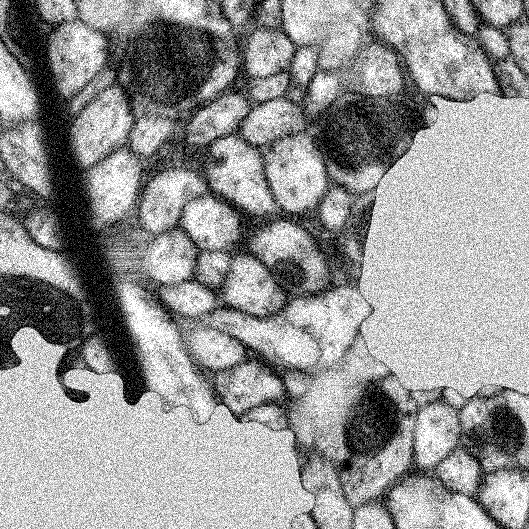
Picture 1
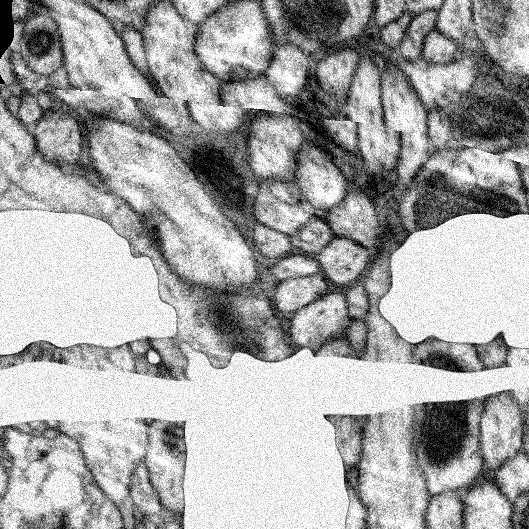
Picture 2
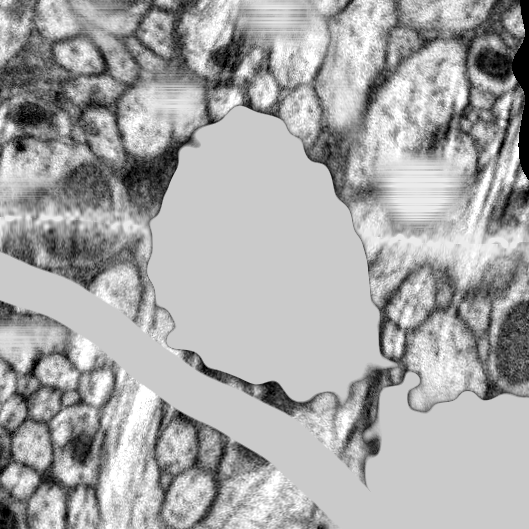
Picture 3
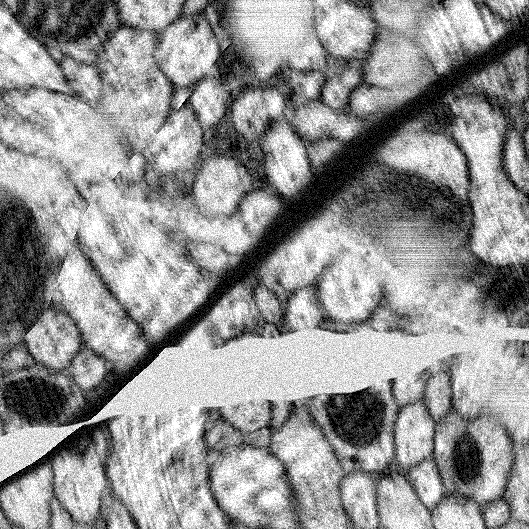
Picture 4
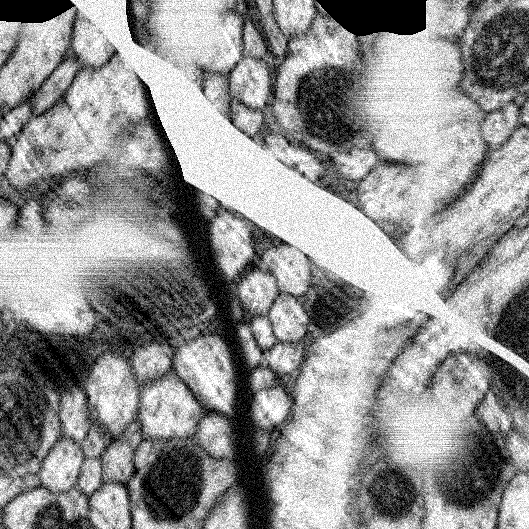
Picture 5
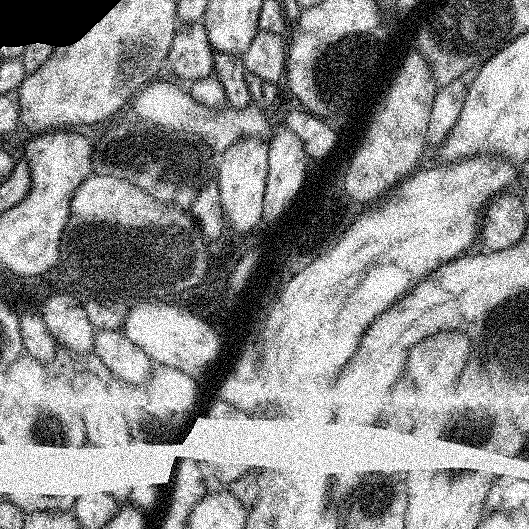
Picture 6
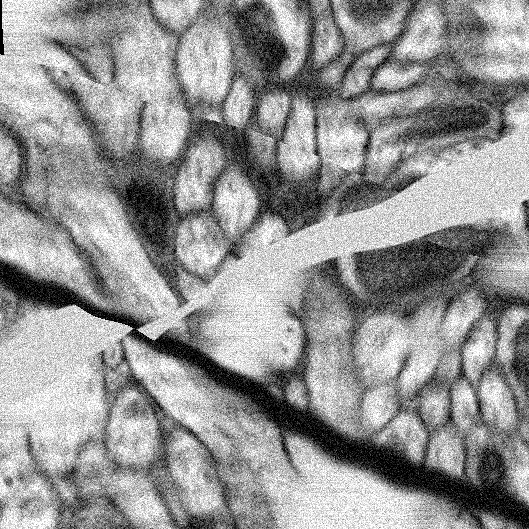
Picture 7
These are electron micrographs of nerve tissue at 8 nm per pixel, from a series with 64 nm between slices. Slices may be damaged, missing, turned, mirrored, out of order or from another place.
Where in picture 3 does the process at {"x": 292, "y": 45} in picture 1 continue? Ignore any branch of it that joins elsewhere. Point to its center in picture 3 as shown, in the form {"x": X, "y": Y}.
{"x": 157, "y": 36}

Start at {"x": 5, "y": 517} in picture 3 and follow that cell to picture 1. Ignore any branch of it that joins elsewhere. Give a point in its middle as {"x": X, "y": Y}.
{"x": 508, "y": 495}

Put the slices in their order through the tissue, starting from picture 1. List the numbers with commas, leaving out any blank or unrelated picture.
1, 5, 4, 6, 2, 7, 3

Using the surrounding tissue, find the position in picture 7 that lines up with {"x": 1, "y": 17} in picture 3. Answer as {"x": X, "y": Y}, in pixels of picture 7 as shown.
{"x": 490, "y": 30}

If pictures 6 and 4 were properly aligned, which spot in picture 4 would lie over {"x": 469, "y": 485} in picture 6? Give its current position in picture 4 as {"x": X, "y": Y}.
{"x": 22, "y": 420}

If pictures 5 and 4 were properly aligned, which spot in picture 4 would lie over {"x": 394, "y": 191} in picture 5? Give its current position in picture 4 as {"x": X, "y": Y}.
{"x": 170, "y": 146}

